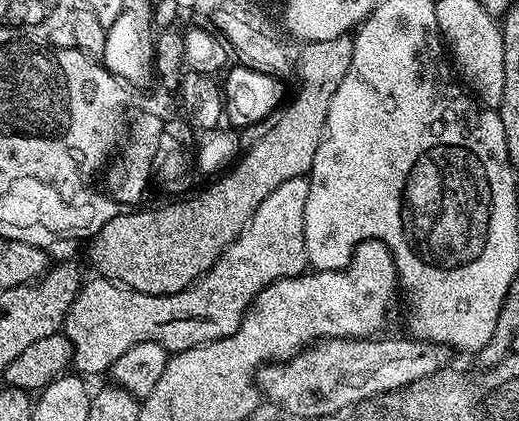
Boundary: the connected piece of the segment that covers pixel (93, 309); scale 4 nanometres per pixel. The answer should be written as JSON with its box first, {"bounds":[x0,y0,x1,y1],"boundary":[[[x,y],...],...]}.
{"bounds":[63,175,310,377],"boundary":[[[304,175],[291,181],[283,181],[279,189],[267,193],[239,237],[218,257],[217,264],[205,272],[193,286],[174,295],[139,293],[100,277],[93,277],[90,283],[89,280],[82,282],[63,328],[63,333],[73,343],[72,366],[82,376],[90,377],[89,375],[97,375],[100,371],[108,372],[113,363],[119,361],[119,357],[123,357],[123,353],[127,353],[127,349],[131,349],[131,345],[136,343],[153,341],[161,344],[166,351],[176,353],[198,347],[201,343],[214,343],[216,339],[235,333],[253,299],[267,284],[276,279],[290,279],[306,274],[309,258],[305,252],[305,210],[310,193],[309,180]]]}

